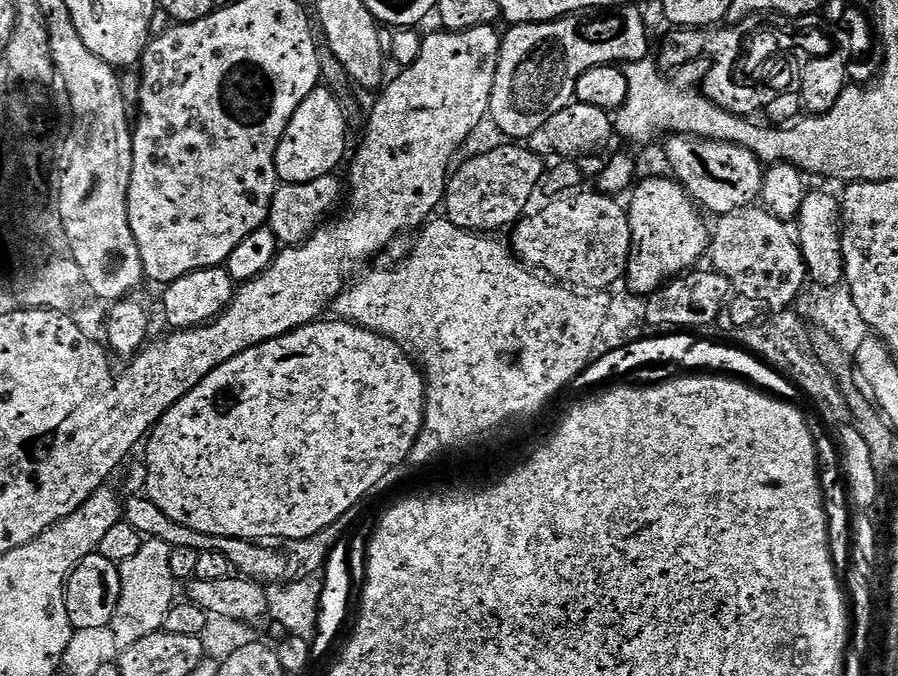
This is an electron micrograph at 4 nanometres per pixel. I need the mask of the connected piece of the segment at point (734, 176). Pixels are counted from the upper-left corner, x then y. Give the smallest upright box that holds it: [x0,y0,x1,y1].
[635,135,760,216]

